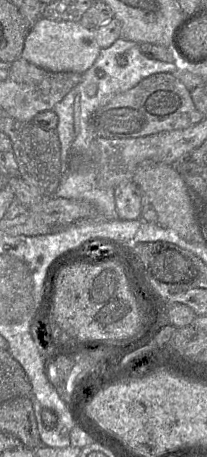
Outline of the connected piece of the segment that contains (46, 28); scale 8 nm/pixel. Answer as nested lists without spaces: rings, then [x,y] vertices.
[[[42,17],[29,31],[21,57],[51,72],[83,74],[93,65],[100,50],[95,39],[95,29],[86,28],[80,22]]]

